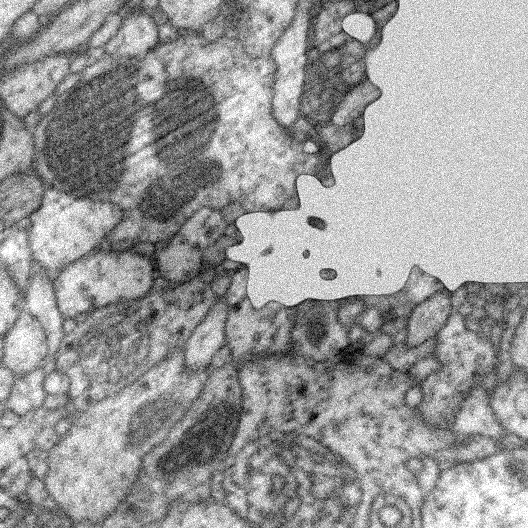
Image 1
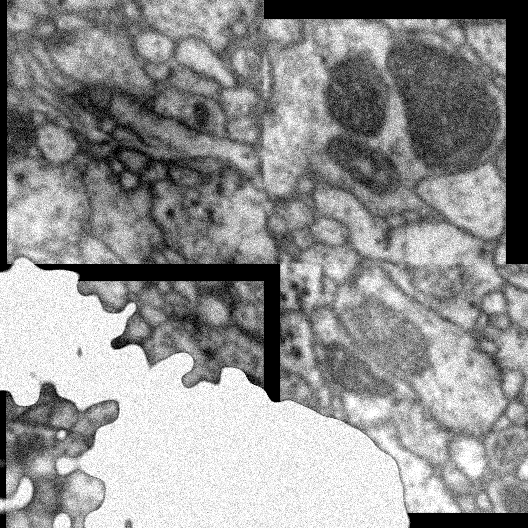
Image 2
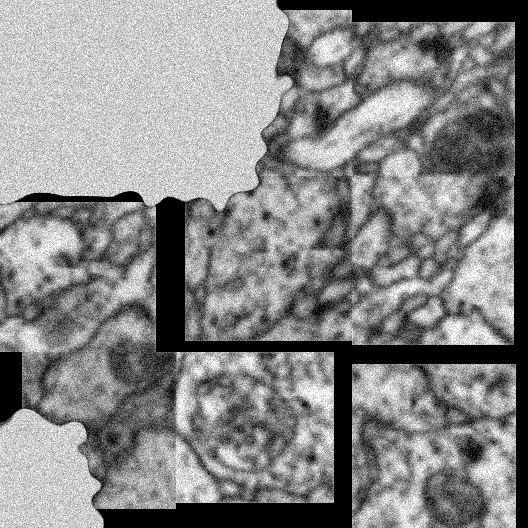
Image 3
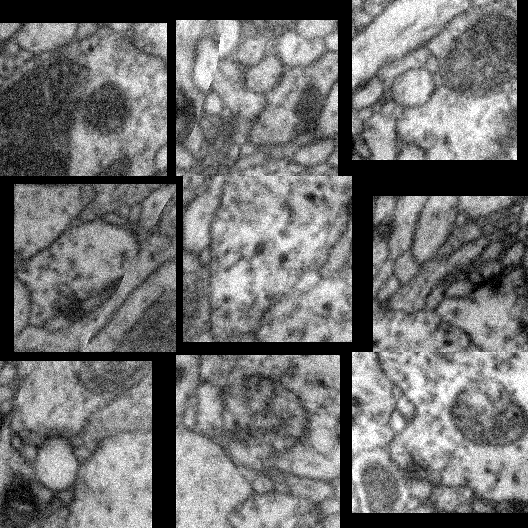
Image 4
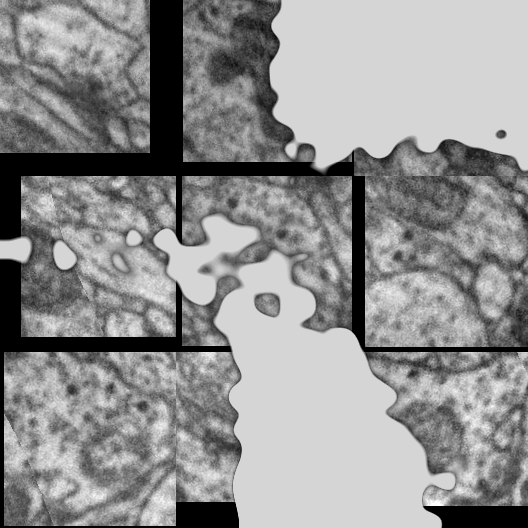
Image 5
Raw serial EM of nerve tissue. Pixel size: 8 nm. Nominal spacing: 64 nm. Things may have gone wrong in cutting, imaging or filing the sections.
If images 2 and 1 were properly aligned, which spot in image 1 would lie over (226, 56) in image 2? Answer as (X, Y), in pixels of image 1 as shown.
(342, 90)

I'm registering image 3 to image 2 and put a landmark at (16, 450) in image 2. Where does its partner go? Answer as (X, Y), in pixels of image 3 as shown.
(479, 452)

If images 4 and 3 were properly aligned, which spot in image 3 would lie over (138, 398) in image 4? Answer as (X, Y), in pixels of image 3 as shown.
(172, 391)

